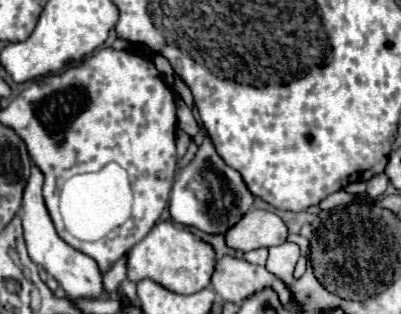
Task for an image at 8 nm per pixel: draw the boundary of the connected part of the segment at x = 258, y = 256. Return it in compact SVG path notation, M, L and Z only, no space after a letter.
M254 249L254 251L244 253L244 259L254 263L254 265L264 265L266 257L268 257L268 249Z

